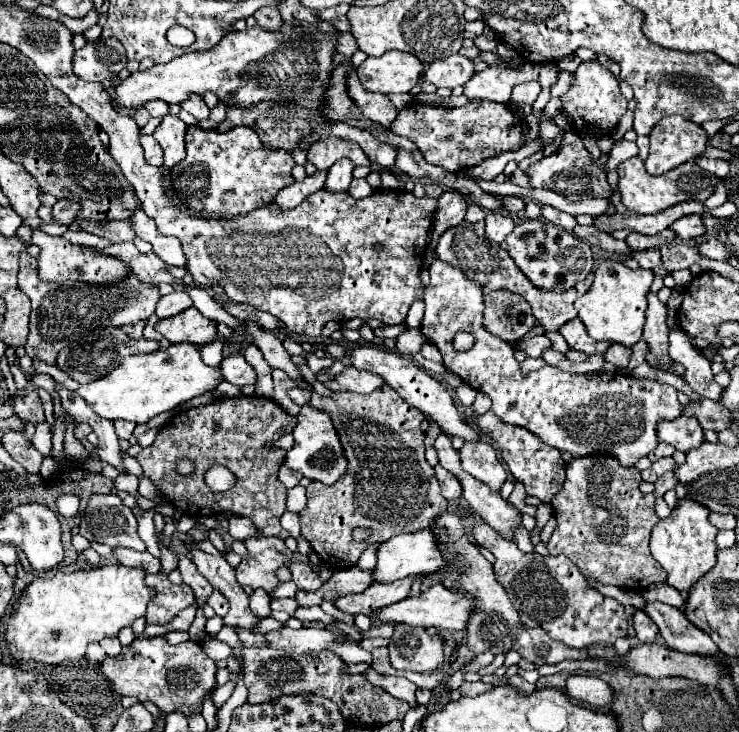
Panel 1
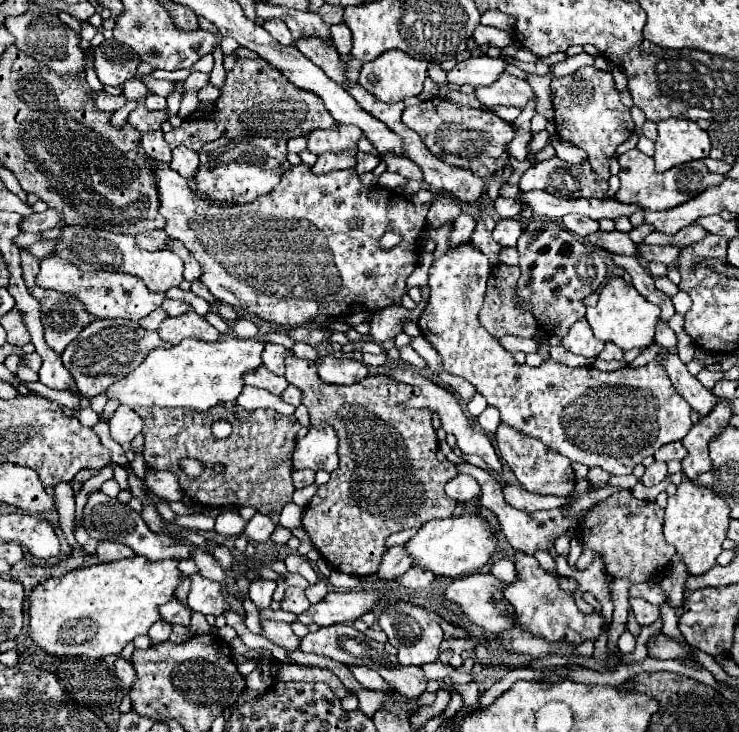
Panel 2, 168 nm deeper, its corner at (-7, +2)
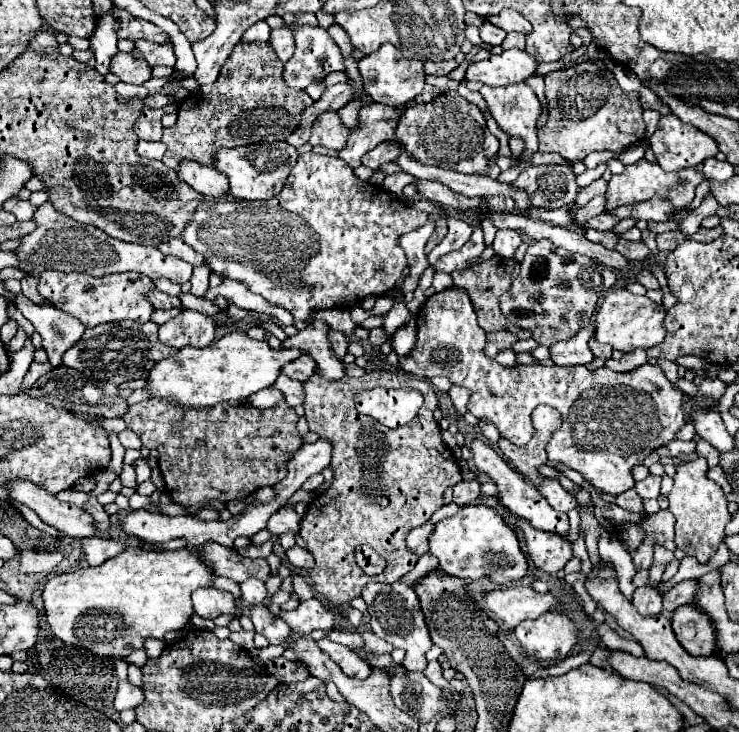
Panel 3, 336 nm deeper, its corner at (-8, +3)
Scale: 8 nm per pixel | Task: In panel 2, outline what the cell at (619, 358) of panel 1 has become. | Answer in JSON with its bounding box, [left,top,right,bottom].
[598,344,624,360]

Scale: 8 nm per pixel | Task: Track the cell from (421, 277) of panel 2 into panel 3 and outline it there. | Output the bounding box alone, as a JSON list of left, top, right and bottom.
[429,217,473,265]

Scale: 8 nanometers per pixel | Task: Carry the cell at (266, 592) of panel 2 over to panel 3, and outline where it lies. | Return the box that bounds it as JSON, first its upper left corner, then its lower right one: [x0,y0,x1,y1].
[241,579,267,605]

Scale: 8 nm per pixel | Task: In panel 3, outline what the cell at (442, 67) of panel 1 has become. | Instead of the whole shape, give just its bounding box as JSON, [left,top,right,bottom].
[467,49,537,87]

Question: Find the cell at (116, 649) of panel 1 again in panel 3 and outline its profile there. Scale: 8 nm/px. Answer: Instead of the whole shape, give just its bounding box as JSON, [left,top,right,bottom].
[115,681,143,711]

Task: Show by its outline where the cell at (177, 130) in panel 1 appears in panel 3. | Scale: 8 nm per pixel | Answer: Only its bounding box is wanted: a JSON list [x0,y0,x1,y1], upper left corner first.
[177,161,229,199]

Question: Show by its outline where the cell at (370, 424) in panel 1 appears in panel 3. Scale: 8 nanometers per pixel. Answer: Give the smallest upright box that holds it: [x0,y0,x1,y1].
[299,371,461,609]

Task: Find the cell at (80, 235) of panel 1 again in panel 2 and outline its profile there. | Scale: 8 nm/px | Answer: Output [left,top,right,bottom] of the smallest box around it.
[28,240,60,260]

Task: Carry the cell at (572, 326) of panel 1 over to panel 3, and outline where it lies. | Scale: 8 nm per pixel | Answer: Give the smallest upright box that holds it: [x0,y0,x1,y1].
[549,321,595,365]

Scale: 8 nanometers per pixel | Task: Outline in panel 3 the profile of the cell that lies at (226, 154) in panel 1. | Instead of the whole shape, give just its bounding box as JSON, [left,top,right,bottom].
[215,143,297,199]

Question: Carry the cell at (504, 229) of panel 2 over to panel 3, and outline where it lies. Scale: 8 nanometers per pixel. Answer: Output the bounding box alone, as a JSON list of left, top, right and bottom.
[493,229,521,257]

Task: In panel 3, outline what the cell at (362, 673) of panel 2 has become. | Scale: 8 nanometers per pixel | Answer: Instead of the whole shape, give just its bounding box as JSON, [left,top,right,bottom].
[317,639,369,677]

